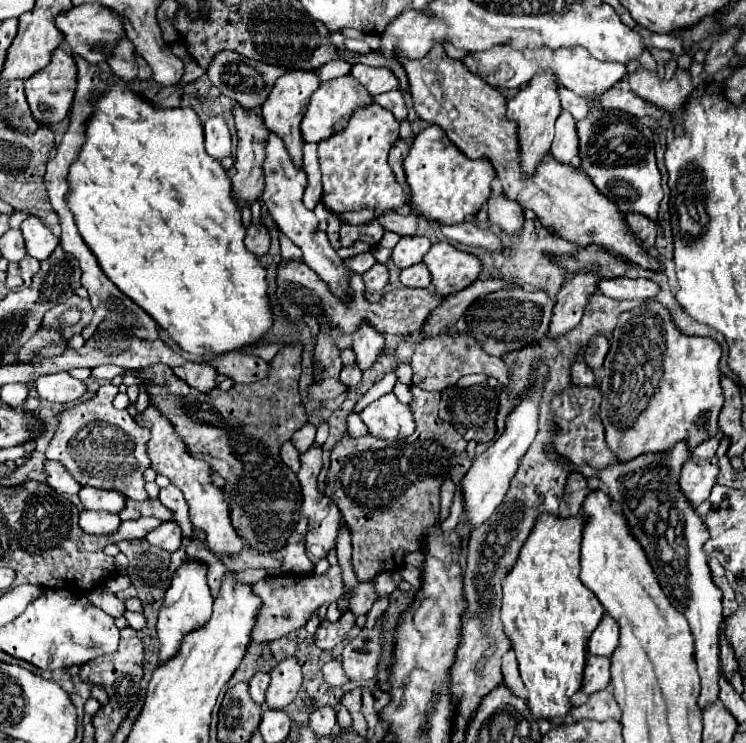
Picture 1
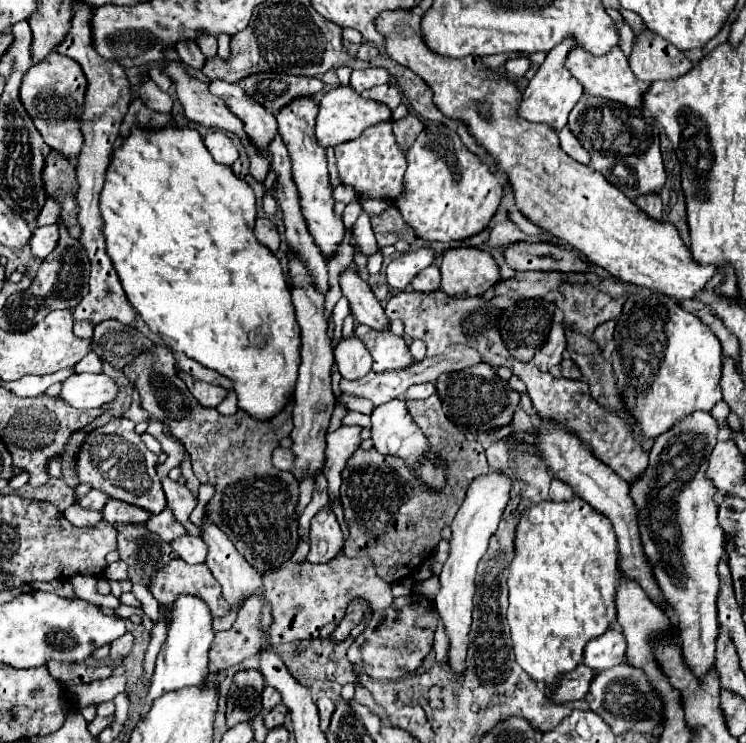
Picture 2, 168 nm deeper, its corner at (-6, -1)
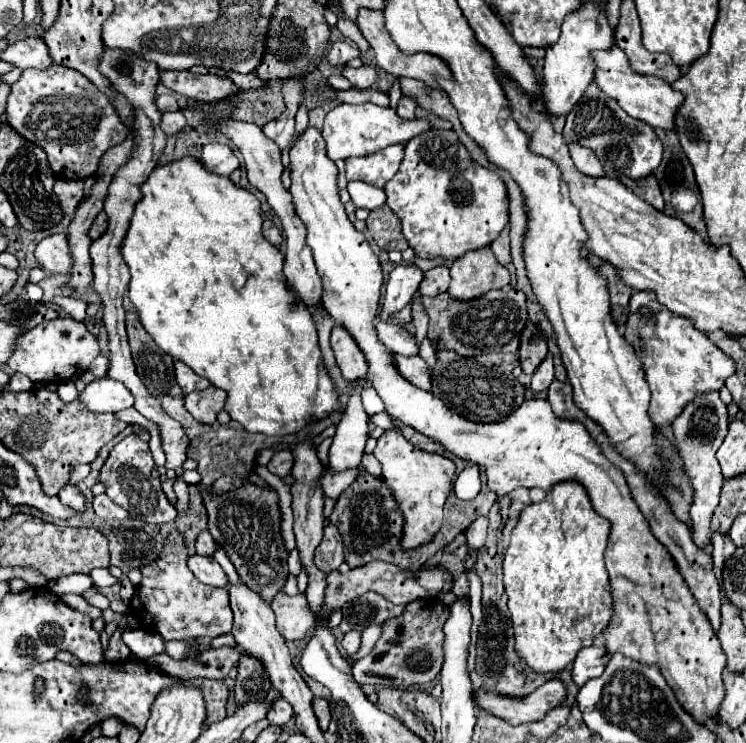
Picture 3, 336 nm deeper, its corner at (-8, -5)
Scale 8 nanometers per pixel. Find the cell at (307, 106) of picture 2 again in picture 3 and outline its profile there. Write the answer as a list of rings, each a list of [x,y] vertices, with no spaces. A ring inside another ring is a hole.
[[[308,127],[300,139],[290,149],[290,167],[292,167],[292,185],[290,193],[294,197],[294,207],[300,219],[304,221],[308,229],[308,247],[314,251],[314,261],[318,267],[318,275],[322,279],[322,305],[324,309],[342,323],[342,327],[354,337],[358,343],[360,351],[364,353],[368,361],[368,375],[366,379],[370,385],[376,389],[380,399],[386,405],[388,415],[398,419],[402,425],[408,425],[416,429],[418,433],[434,439],[440,443],[446,451],[452,455],[474,463],[482,467],[488,475],[490,489],[498,495],[504,497],[510,491],[518,487],[540,487],[540,489],[550,489],[560,481],[580,481],[588,495],[590,501],[596,509],[598,515],[610,521],[610,537],[608,537],[608,547],[606,547],[606,569],[610,575],[610,585],[612,585],[612,597],[614,597],[614,615],[606,627],[604,635],[604,645],[610,653],[622,653],[626,657],[632,657],[644,665],[658,665],[662,669],[662,675],[666,683],[674,689],[680,705],[700,723],[714,725],[714,717],[718,715],[720,701],[724,697],[724,685],[722,685],[722,669],[726,667],[726,655],[720,647],[720,641],[716,639],[714,629],[708,623],[708,617],[700,611],[692,591],[688,589],[686,581],[678,573],[678,567],[666,547],[652,535],[648,521],[640,513],[636,501],[632,499],[632,493],[626,485],[624,473],[602,455],[598,443],[588,435],[588,429],[580,421],[570,421],[570,419],[560,419],[554,415],[550,403],[546,399],[526,399],[518,411],[508,415],[508,419],[498,421],[498,423],[472,423],[456,411],[448,409],[442,399],[436,399],[430,391],[418,389],[412,383],[408,383],[400,373],[394,363],[392,351],[384,347],[376,335],[376,315],[378,315],[378,305],[380,305],[380,289],[382,289],[382,267],[378,263],[376,253],[368,245],[366,237],[356,231],[356,227],[350,223],[346,217],[344,205],[338,195],[338,171],[332,159],[326,155],[326,143],[316,127]]]

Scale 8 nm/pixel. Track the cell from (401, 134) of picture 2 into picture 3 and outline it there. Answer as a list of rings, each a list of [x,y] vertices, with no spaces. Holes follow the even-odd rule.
[[[402,97],[400,101],[398,101],[398,115],[402,117],[402,119],[416,119],[416,101],[412,99],[412,97]]]

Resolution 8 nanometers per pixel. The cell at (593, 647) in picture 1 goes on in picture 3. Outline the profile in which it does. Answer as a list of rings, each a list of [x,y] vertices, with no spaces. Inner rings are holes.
[[[590,645],[580,649],[572,663],[572,681],[578,687],[582,687],[588,679],[600,677],[608,661],[610,661],[610,653],[606,651],[604,645]]]

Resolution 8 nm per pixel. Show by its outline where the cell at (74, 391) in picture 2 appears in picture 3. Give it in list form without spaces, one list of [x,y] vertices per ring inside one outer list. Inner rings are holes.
[[[108,377],[90,383],[78,397],[94,413],[118,413],[134,405],[132,393],[120,383]]]

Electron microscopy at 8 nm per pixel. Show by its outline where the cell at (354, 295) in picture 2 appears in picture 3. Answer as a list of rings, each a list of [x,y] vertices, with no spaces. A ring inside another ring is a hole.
[[[378,323],[376,325],[378,331],[378,339],[392,351],[404,357],[412,357],[418,355],[418,345],[416,345],[416,337],[412,333],[408,333],[406,327],[400,325],[392,325],[392,323]]]

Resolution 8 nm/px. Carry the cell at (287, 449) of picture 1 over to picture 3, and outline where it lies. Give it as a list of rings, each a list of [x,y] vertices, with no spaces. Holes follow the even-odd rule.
[[[278,451],[278,453],[274,453],[274,457],[268,463],[268,471],[278,475],[278,477],[284,477],[292,471],[292,465],[294,465],[292,453],[290,451]]]

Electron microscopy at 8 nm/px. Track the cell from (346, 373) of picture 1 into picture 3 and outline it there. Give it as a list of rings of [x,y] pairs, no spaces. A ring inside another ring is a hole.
[[[336,325],[332,329],[332,337],[330,337],[330,345],[336,357],[336,363],[342,371],[342,377],[346,381],[356,381],[360,377],[366,375],[368,371],[368,363],[360,351],[360,347],[356,345],[356,341],[350,337],[348,331],[344,331],[344,327]]]

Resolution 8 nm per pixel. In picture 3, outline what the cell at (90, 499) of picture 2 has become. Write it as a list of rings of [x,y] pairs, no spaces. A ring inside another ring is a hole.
[[[66,483],[66,485],[58,491],[58,497],[60,497],[60,501],[62,501],[64,505],[72,507],[74,511],[84,511],[84,507],[86,507],[84,495],[82,495],[82,493],[78,491],[78,487],[72,485],[72,483]]]

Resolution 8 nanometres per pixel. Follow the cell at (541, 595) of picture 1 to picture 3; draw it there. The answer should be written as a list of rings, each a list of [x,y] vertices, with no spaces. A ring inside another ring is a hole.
[[[578,481],[556,483],[544,501],[532,503],[520,513],[520,521],[512,531],[512,541],[502,567],[516,651],[536,673],[562,671],[574,661],[582,647],[592,645],[594,639],[606,629],[612,617],[612,595],[604,567],[608,533],[610,523],[592,509],[590,497]]]

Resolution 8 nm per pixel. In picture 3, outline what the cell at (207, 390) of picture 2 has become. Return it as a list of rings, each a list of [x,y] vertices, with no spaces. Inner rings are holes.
[[[208,387],[204,391],[194,391],[186,395],[186,409],[200,423],[214,423],[218,411],[224,409],[226,393],[216,387]]]

